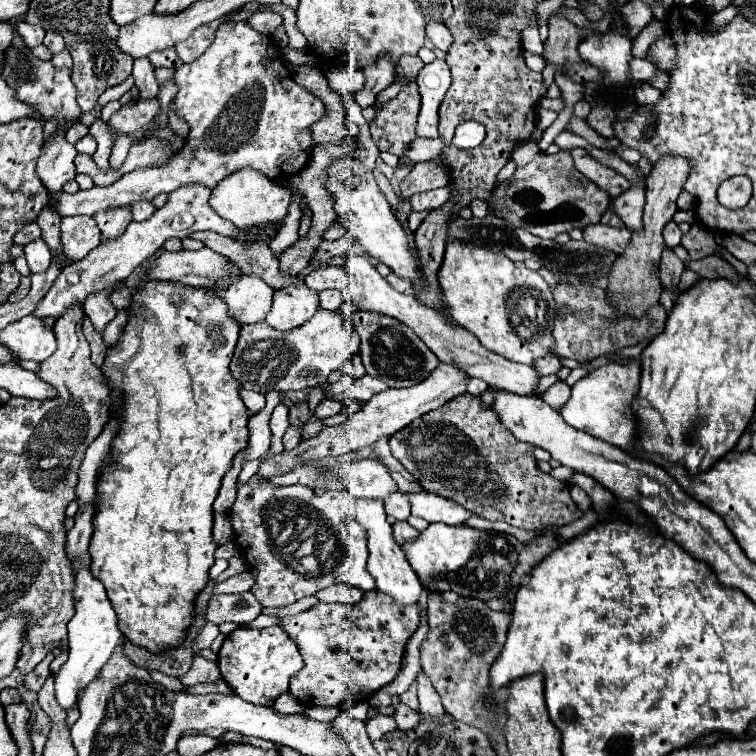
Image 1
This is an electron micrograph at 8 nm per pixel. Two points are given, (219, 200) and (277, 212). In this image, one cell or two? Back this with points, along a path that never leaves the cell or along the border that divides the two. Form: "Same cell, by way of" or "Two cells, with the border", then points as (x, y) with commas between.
Same cell, by way of (257, 207)

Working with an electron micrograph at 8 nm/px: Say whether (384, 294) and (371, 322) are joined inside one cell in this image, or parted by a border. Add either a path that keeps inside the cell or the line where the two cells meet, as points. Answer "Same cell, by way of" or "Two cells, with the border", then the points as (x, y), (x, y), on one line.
Two cells, with the border (357, 309), (377, 312), (381, 315), (391, 316), (396, 320), (400, 320), (400, 322), (409, 326), (424, 341), (424, 344), (432, 350), (441, 362)

